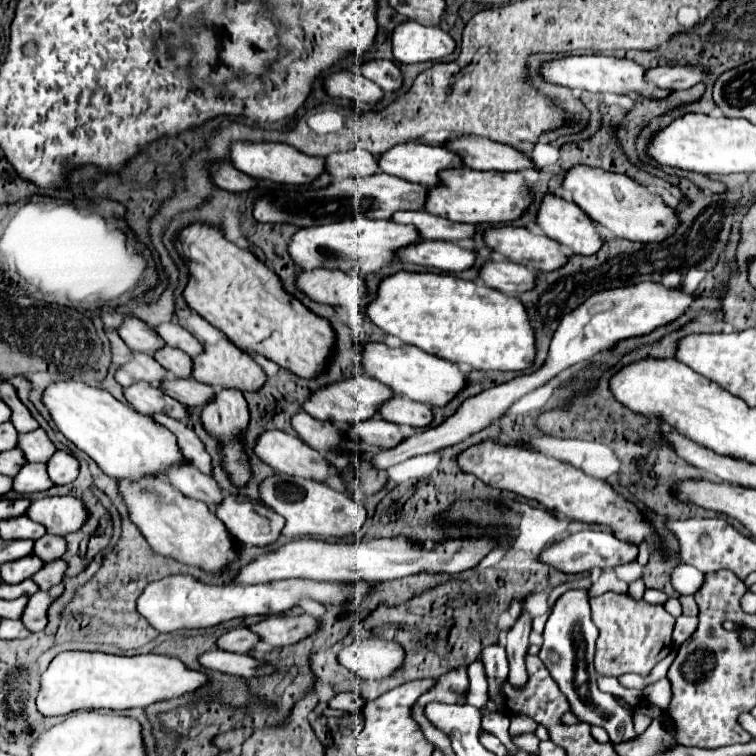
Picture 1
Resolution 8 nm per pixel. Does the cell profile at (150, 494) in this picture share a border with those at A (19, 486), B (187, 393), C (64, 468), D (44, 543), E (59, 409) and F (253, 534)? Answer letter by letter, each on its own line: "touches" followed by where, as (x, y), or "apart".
A: apart
B: apart
C: apart
D: apart
E: touches (137, 478)
F: touches (224, 526)

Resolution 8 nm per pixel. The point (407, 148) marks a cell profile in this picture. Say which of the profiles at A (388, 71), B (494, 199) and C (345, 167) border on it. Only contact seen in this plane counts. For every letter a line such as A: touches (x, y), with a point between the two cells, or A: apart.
A: apart
B: touches (442, 170)
C: touches (378, 164)

